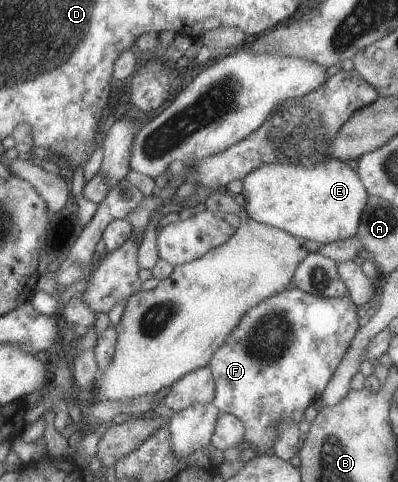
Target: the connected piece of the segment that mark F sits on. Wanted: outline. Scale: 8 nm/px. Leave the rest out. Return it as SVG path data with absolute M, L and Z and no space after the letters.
M297 287L285 289L279 293L279 295L272 295L271 297L267 297L267 299L262 299L255 307L251 307L251 309L245 311L245 315L241 315L237 327L234 327L233 331L225 337L225 343L222 343L221 347L211 355L211 359L206 366L212 373L214 383L214 398L212 403L219 409L219 412L234 415L235 418L243 423L244 445L253 445L259 453L262 453L264 450L272 448L273 443L275 443L275 423L299 422L301 417L303 417L305 407L310 403L314 403L319 398L319 395L321 395L321 392L325 389L325 385L327 385L327 382L331 379L333 371L335 371L335 368L339 365L342 355L345 355L345 351L347 351L347 347L349 347L349 342L357 331L358 316L359 313L355 309L355 305L349 295L324 298L305 293Z

